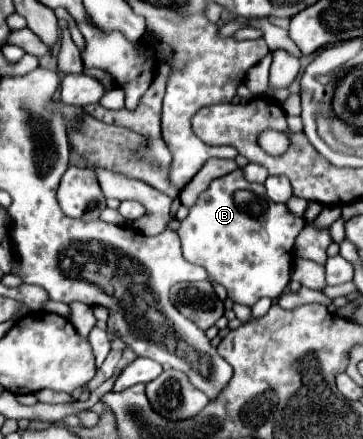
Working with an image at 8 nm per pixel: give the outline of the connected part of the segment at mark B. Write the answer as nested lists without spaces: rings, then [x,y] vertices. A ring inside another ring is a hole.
[[[237,168],[235,172],[215,178],[205,192],[199,194],[199,200],[189,208],[189,216],[181,222],[177,234],[181,238],[183,256],[199,264],[207,270],[209,282],[221,284],[229,298],[243,306],[253,306],[259,298],[277,298],[283,294],[285,286],[291,280],[291,262],[293,262],[293,242],[297,234],[303,230],[305,220],[297,218],[289,212],[285,204],[277,204],[273,200],[267,202],[265,186],[253,184],[245,178],[243,170]]]

